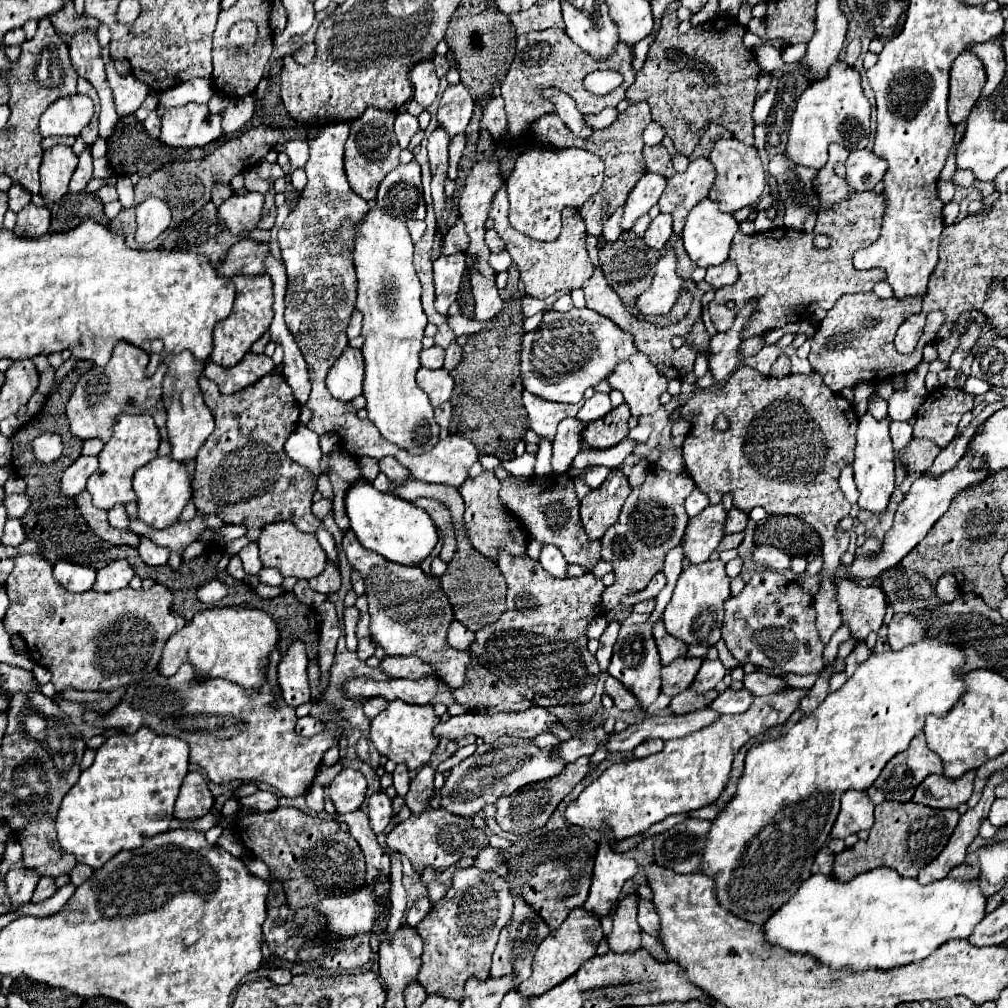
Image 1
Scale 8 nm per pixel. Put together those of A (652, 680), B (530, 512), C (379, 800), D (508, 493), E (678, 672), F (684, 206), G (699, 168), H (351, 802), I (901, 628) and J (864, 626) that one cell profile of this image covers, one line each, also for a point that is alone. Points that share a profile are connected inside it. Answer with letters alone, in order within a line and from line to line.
A
B D
C
E
F G
H
I
J

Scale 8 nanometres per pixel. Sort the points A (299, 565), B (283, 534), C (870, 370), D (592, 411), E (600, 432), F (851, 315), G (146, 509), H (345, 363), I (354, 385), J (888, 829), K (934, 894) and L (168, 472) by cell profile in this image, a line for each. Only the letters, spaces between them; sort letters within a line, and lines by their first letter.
A B
C F
D
E
G L
H I
J
K

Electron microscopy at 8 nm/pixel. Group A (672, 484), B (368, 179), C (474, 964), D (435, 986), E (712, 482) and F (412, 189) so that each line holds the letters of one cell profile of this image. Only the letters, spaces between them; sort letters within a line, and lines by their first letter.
A
B
C D
E
F

